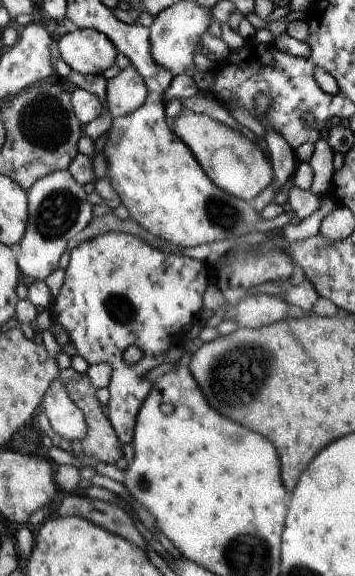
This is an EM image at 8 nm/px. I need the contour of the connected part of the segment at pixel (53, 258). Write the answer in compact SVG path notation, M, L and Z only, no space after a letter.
M68 170L51 173L39 179L29 191L27 228L23 239L19 241L19 250L16 255L16 263L24 280L44 281L55 270L59 269L61 256L67 249L69 240L83 231L93 220L92 205L87 201L87 193L83 186L79 185Z

